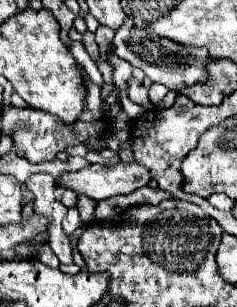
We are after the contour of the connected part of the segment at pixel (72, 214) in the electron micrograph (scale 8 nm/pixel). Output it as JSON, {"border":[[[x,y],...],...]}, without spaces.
{"border":[[[70,208],[68,214],[66,214],[66,218],[62,220],[62,228],[64,228],[66,236],[70,236],[70,234],[72,234],[76,228],[80,228],[80,226],[82,226],[82,218],[80,218],[78,210],[76,210],[76,208]]]}

